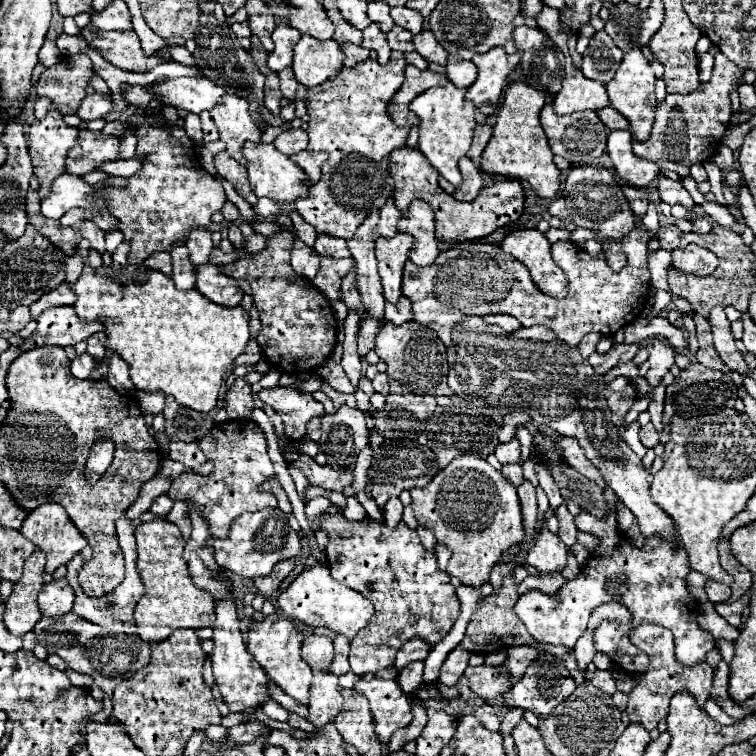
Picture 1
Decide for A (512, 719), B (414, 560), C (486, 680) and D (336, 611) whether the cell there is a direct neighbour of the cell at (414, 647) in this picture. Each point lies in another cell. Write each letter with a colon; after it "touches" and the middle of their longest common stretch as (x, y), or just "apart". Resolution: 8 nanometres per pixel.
A: apart
B: touches (410, 639)
C: apart
D: apart

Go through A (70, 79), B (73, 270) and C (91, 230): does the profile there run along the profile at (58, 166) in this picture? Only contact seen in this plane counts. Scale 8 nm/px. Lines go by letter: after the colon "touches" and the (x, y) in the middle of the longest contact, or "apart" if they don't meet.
A: touches (58, 110)
B: apart
C: apart

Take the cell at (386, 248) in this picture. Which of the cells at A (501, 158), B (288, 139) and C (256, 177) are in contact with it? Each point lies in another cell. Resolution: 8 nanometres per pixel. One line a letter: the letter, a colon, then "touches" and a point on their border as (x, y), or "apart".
A: apart
B: apart
C: apart

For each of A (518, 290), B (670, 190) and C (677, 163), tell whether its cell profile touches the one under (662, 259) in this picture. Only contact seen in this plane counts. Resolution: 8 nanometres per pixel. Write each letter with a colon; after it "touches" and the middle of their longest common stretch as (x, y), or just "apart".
A: touches (648, 269)
B: apart
C: apart

